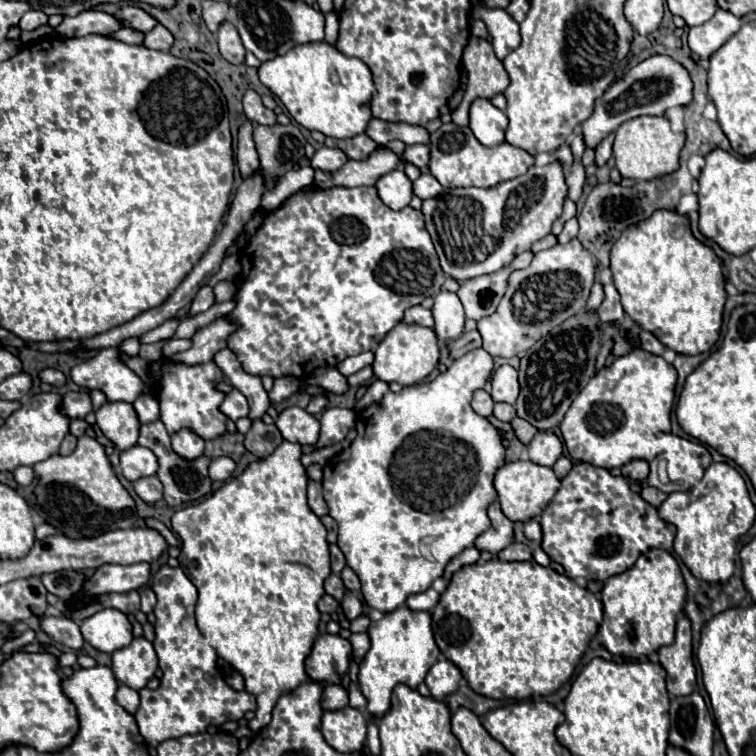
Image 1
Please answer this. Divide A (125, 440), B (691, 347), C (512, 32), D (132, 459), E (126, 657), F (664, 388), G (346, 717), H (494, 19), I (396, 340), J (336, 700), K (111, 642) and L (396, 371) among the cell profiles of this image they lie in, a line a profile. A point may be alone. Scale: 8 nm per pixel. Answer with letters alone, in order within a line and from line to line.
A
B
C H
D
E
F
G
I L
J
K

